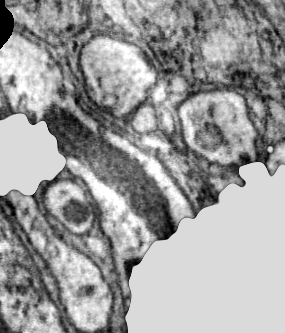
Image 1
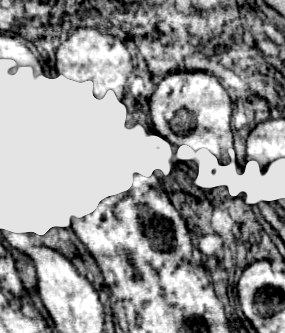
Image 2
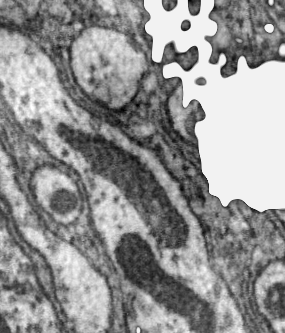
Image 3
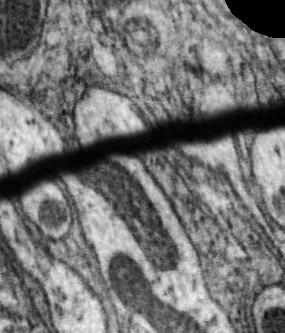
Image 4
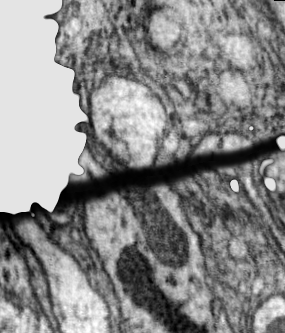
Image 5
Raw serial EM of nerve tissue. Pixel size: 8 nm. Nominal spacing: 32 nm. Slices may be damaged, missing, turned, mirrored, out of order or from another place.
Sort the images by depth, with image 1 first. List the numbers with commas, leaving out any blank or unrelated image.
1, 4, 3, 5, 2

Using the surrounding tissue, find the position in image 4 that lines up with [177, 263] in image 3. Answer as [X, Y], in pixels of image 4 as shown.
[172, 290]

